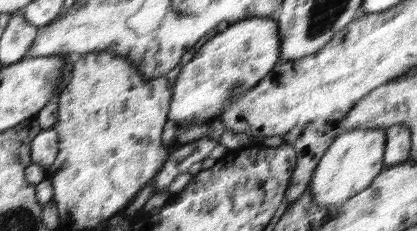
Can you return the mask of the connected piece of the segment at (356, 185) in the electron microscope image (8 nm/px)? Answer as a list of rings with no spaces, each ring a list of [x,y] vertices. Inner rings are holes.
[[[382,128],[340,133],[313,171],[310,184],[312,202],[332,210],[340,208],[358,192],[365,191],[385,168],[385,149],[386,132]]]

